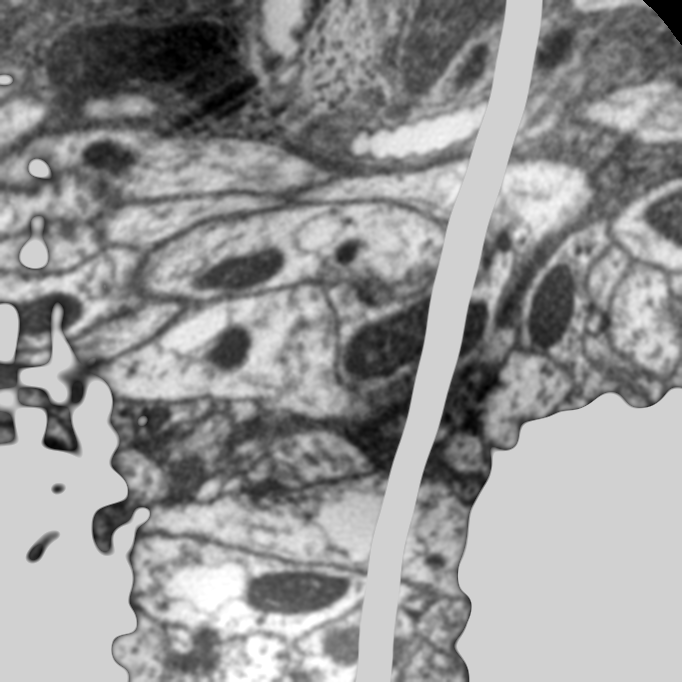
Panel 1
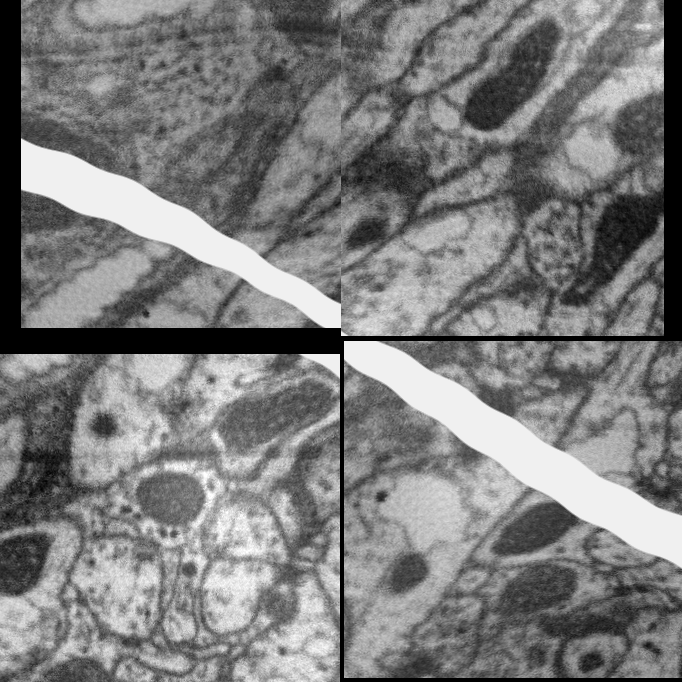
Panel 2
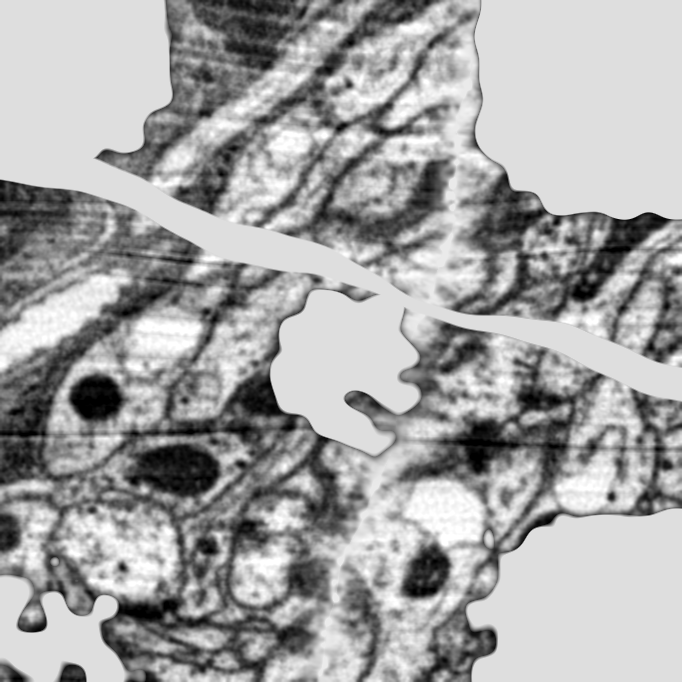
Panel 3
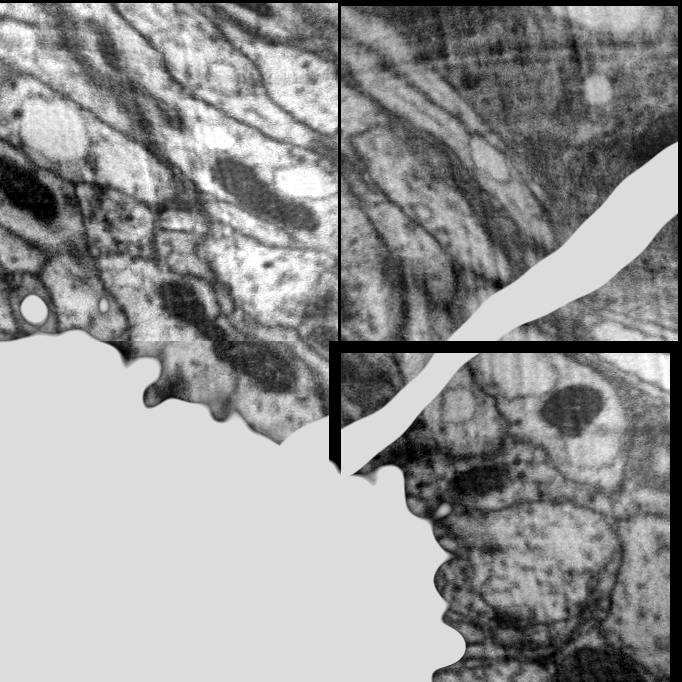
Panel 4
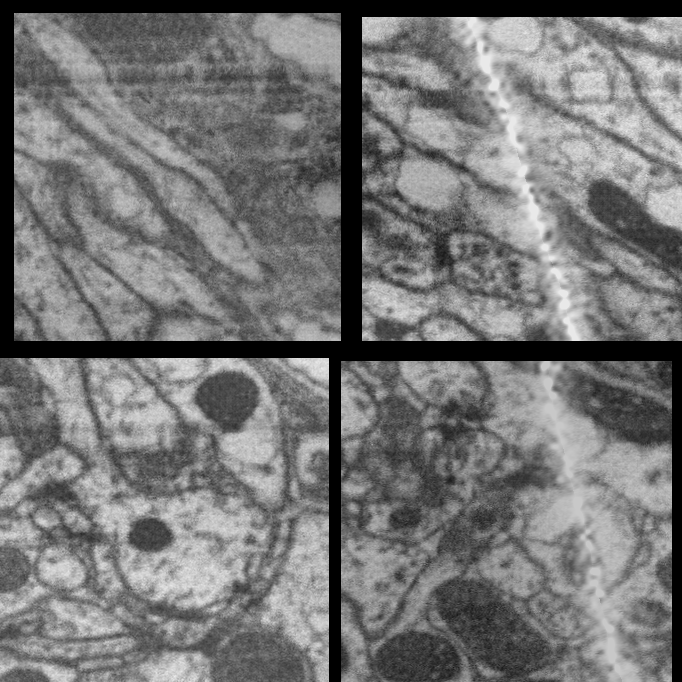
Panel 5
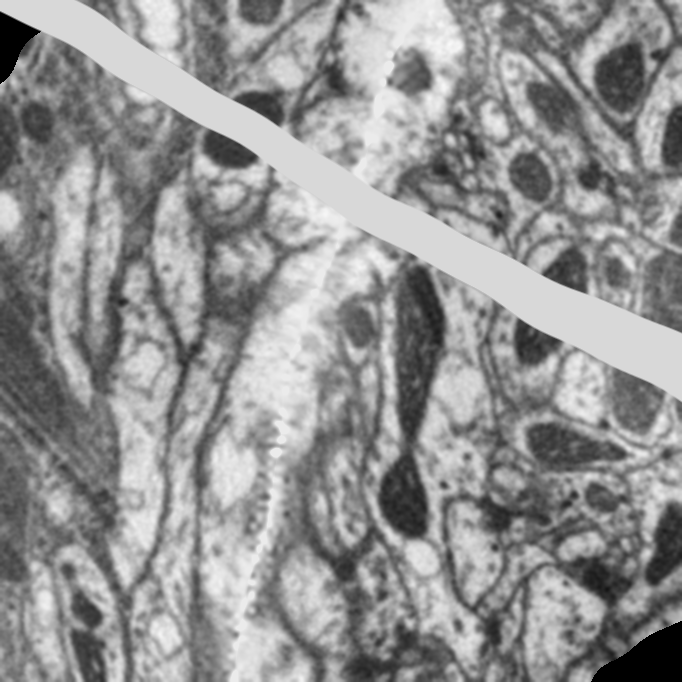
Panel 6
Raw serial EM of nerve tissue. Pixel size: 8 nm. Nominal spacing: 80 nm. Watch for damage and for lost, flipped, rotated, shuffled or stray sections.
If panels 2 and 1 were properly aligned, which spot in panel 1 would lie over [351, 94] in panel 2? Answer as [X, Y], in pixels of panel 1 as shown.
[182, 184]

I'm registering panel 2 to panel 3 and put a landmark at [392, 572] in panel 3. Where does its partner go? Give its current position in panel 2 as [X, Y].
[362, 571]

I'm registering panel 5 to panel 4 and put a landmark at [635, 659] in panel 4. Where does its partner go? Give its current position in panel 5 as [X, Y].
[295, 638]

